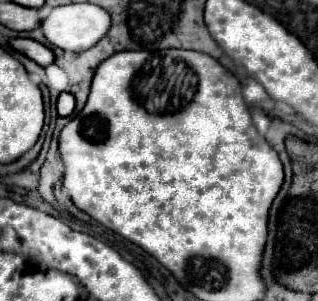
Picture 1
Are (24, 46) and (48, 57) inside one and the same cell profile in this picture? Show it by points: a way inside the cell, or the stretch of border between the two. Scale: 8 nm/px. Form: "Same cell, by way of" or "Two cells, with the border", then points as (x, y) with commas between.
Same cell, by way of (36, 50)

